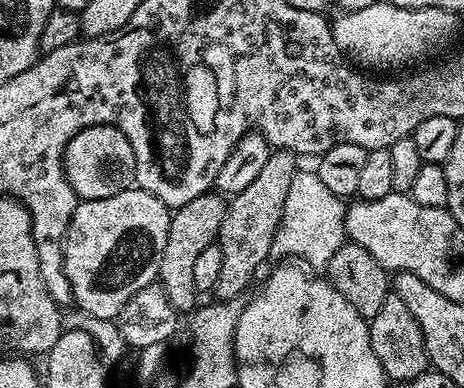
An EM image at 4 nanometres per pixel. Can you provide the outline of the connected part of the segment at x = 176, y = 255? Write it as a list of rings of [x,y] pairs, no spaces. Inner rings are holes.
[[[216,192],[194,196],[190,204],[175,207],[170,228],[166,232],[166,248],[162,248],[158,281],[166,292],[166,296],[170,296],[170,304],[176,311],[191,312],[196,309],[198,291],[194,284],[194,267],[200,253],[213,246],[219,239],[224,215],[227,212],[228,202]]]

